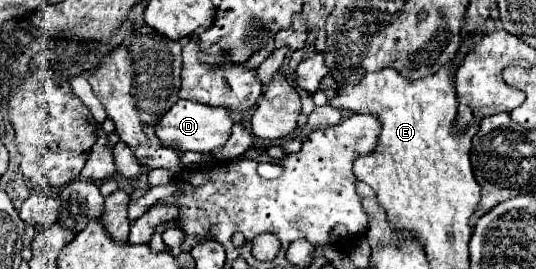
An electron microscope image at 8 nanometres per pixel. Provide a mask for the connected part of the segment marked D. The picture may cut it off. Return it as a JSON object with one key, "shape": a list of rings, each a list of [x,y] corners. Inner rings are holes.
{"shape":[[[178,99],[176,105],[170,109],[170,113],[166,113],[166,117],[162,117],[162,121],[158,123],[156,133],[166,147],[180,147],[180,151],[210,153],[218,147],[224,147],[224,143],[232,135],[232,125],[234,121],[230,113],[222,107],[208,107],[202,103]]]}

